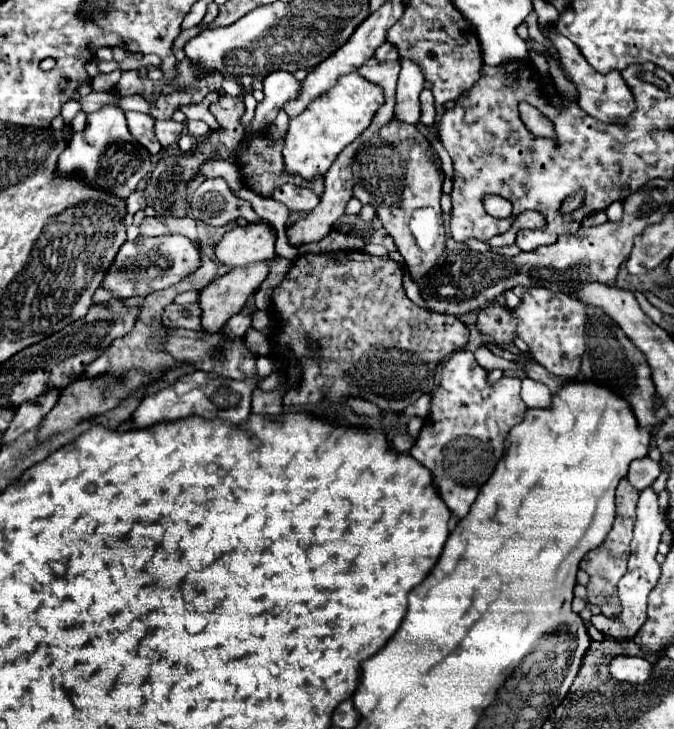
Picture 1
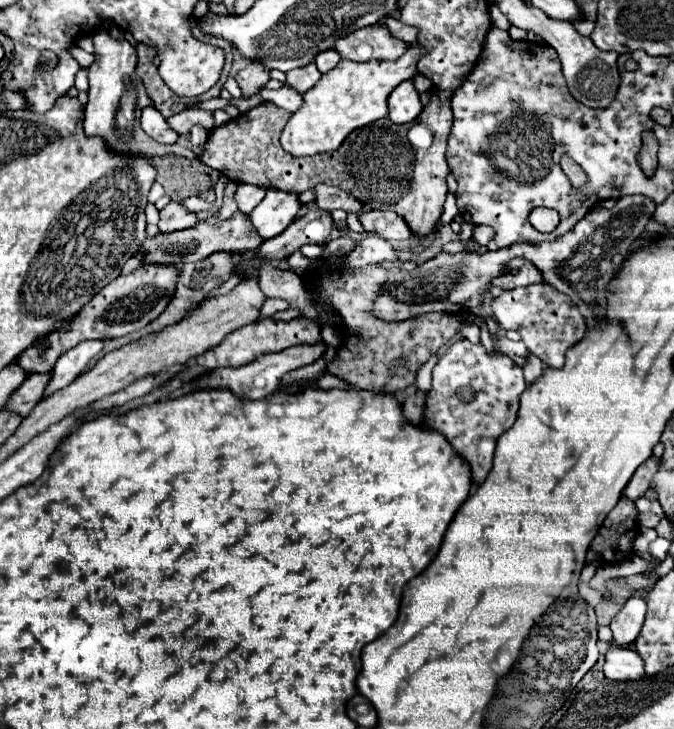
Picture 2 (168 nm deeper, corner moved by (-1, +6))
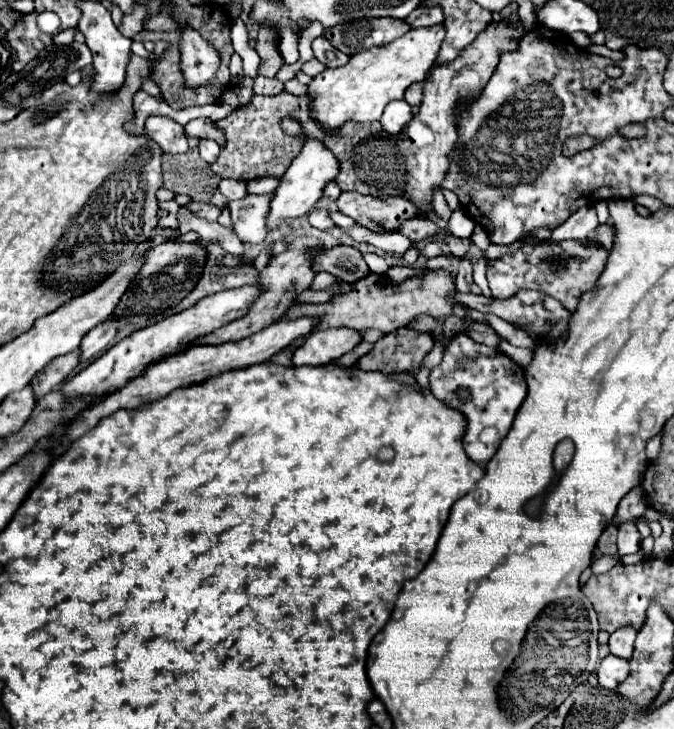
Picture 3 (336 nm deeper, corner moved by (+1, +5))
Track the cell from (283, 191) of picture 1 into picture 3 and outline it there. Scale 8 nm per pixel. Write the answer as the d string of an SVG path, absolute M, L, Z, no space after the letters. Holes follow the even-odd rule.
M341 193L335 203L343 215L353 217L371 231L395 231L401 221L417 215L417 209L403 197L381 201L361 193Z

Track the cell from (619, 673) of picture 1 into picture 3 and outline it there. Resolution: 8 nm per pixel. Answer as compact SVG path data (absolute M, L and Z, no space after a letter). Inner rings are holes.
M607 655L599 667L597 667L597 677L599 677L599 685L605 689L617 689L629 675L629 661Z

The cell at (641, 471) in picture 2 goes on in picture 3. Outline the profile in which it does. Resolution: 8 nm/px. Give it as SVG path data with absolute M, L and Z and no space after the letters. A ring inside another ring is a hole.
M633 487L619 503L617 513L613 517L613 521L617 523L625 523L625 521L633 521L639 519L643 515L643 511L647 509L647 501L645 501L645 493L641 487Z

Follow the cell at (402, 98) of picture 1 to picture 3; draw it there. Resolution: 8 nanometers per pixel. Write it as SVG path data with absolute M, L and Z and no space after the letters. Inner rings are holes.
M405 99L389 101L389 105L385 107L385 113L381 117L381 125L387 133L397 135L411 119L413 119L413 111Z

